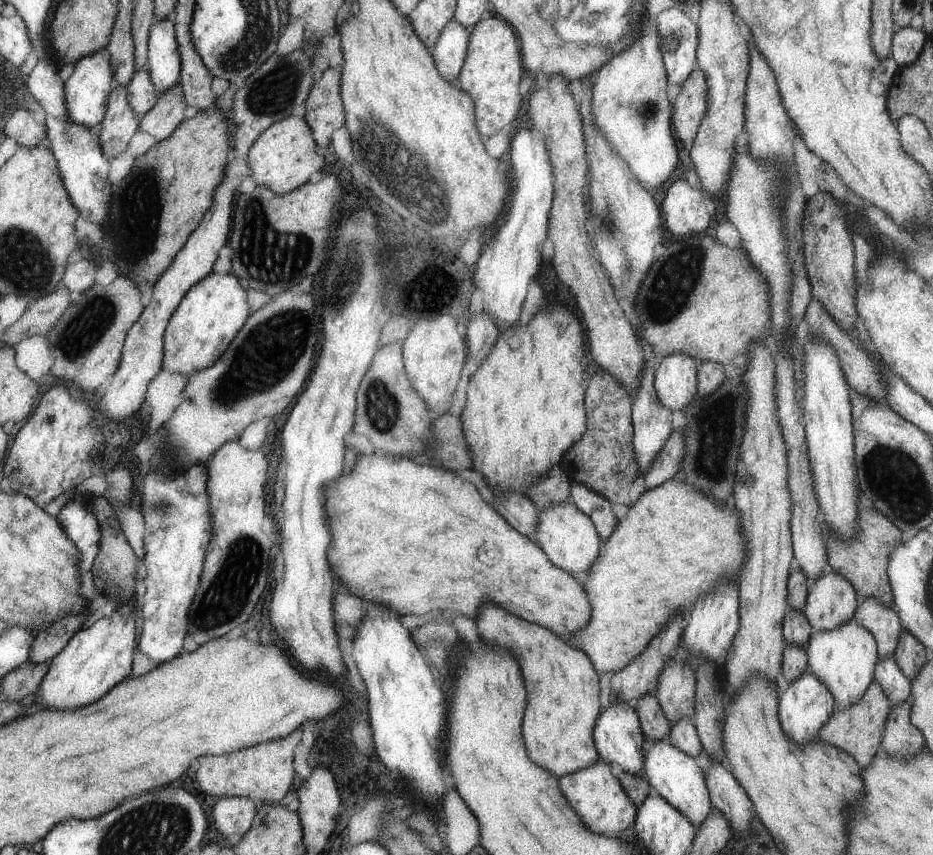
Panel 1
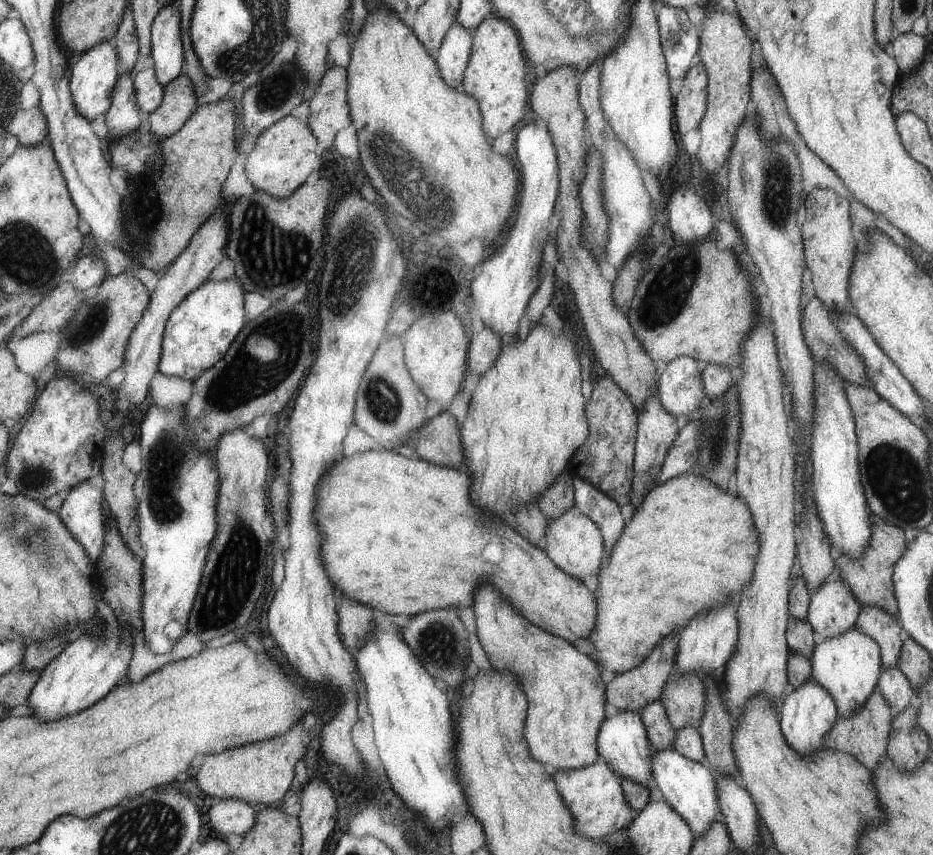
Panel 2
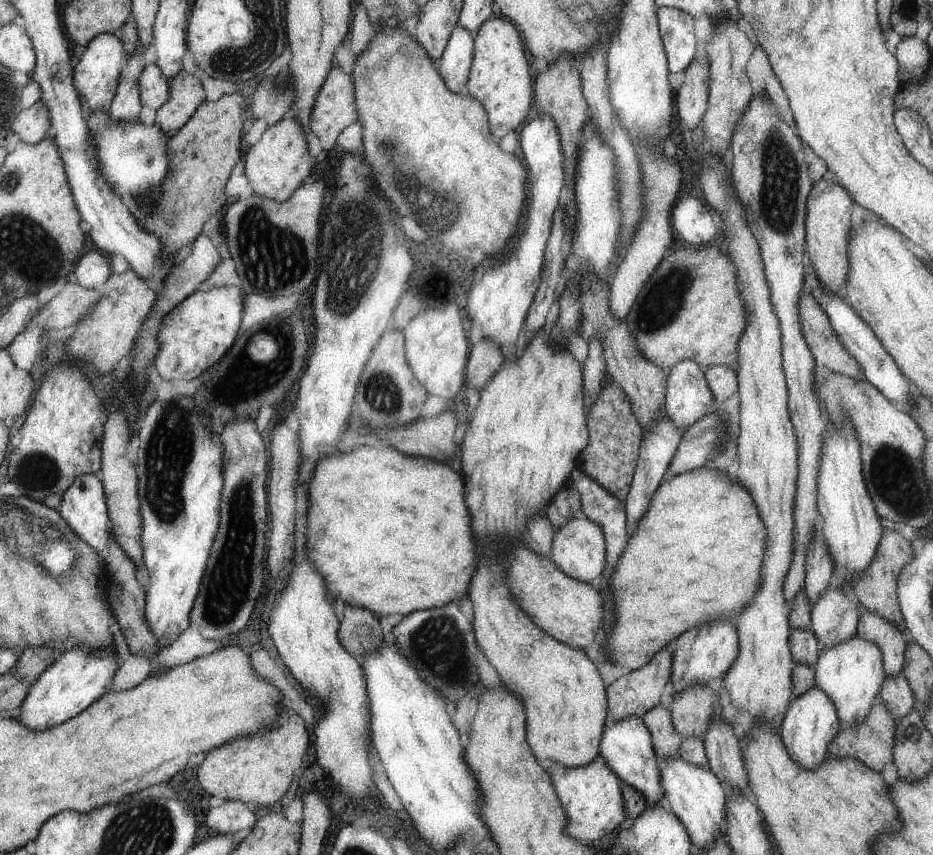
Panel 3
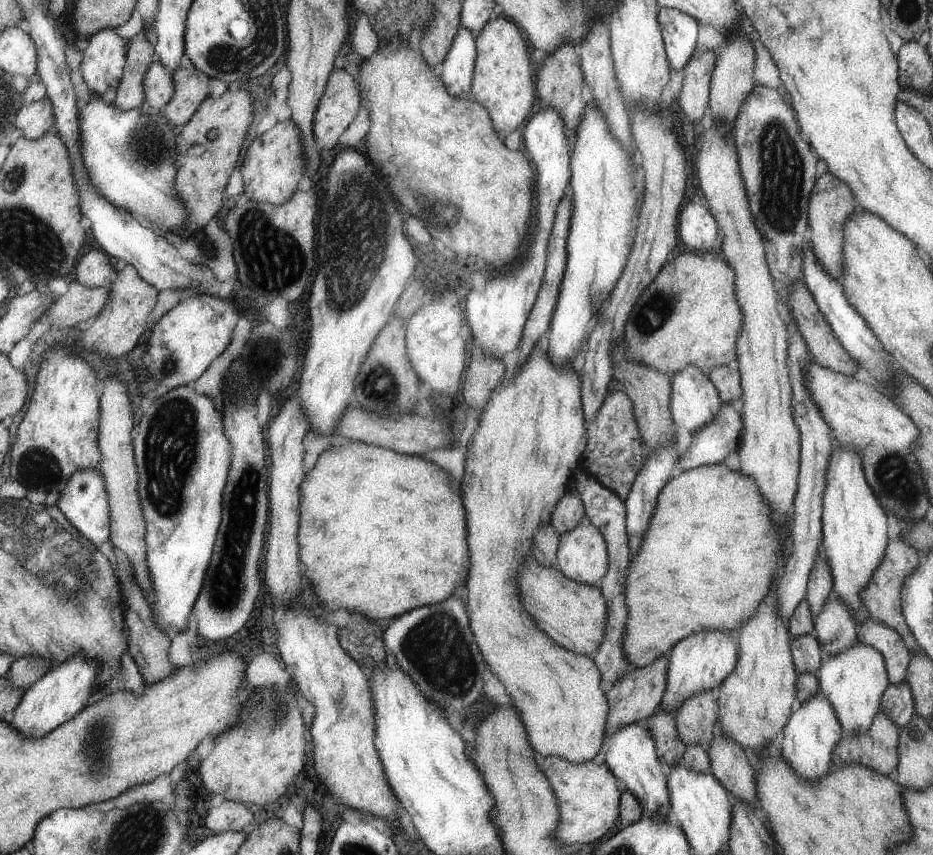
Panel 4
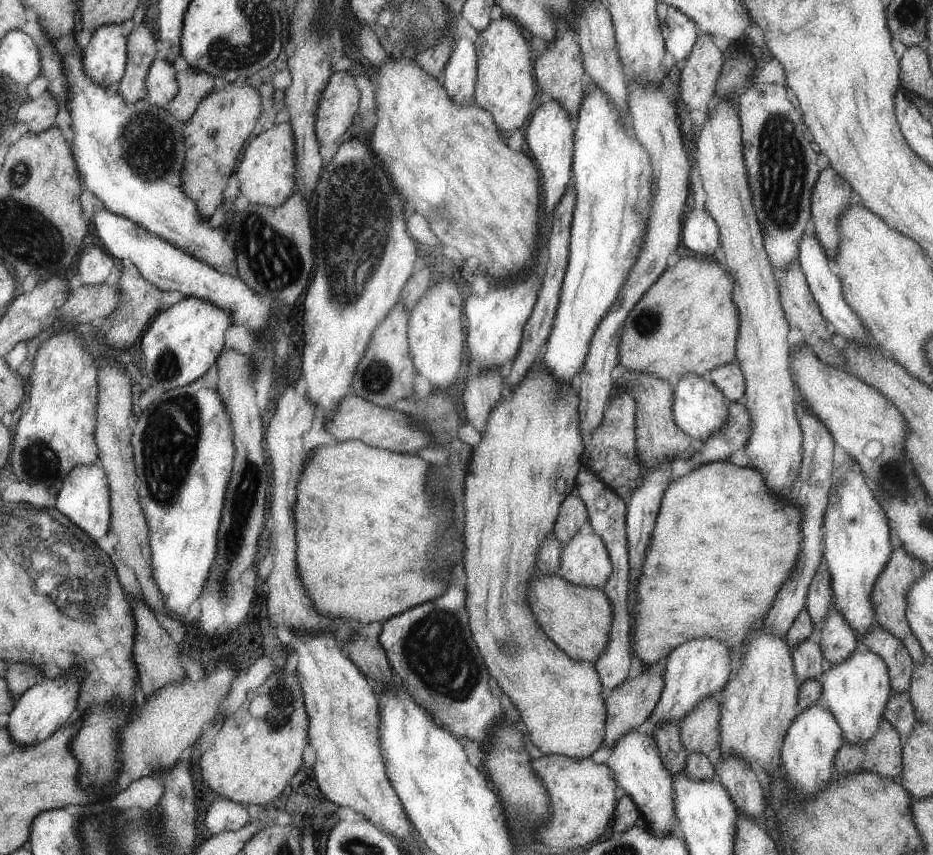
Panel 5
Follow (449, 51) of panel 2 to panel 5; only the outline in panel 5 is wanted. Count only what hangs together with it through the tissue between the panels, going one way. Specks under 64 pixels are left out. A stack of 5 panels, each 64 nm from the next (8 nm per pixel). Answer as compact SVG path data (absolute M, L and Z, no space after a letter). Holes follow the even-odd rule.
M468 36L458 38L453 44L450 58L444 68L442 77L446 94L460 106L476 105L478 55L476 42L472 42Z

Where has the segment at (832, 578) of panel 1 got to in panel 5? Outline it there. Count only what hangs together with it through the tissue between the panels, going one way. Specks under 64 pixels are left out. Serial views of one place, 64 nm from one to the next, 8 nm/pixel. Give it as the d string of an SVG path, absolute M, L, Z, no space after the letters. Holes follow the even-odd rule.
M833 608L809 639L822 645L826 660L832 666L846 662L846 658L860 644L856 631L852 630L844 616Z

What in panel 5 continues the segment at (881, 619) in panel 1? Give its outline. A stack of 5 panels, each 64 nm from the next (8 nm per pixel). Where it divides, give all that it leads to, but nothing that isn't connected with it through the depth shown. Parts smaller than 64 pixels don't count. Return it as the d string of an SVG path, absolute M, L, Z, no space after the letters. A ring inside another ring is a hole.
M880 625L870 628L862 636L860 643L866 645L880 658L885 659L889 677L892 679L893 692L896 694L908 692L915 664L904 644Z

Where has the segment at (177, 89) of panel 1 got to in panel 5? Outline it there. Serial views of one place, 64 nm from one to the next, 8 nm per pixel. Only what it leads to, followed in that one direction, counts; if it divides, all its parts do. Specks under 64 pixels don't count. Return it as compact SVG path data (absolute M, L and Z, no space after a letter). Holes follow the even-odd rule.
M188 68L178 72L178 94L165 106L166 110L178 120L186 122L192 118L192 114L198 104L214 91L215 77L206 72Z

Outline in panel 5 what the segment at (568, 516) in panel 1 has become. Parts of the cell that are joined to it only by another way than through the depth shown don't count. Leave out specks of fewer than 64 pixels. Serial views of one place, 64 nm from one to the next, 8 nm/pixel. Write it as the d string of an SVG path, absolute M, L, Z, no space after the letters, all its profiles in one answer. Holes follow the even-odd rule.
M586 521L580 534L576 534L562 549L557 575L574 586L604 591L612 573L613 563L608 547Z

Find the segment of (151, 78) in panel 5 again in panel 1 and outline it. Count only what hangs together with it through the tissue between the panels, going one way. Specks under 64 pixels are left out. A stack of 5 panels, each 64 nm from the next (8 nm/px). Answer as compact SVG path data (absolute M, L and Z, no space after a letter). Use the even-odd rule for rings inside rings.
M148 68L137 70L127 86L128 104L134 110L134 114L141 118L153 108L160 96L158 90L154 88Z

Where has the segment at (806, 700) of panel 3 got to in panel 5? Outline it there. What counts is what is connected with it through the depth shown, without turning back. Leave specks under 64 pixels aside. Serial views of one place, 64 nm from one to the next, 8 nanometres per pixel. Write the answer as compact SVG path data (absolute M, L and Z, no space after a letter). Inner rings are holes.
M820 703L814 704L810 710L800 711L798 718L794 720L789 732L786 733L780 754L783 775L790 780L790 784L796 790L792 798L798 798L802 802L808 796L814 796L822 792L824 788L828 788L828 784L834 780L832 778L834 758L844 745L840 727L829 707L822 706Z

